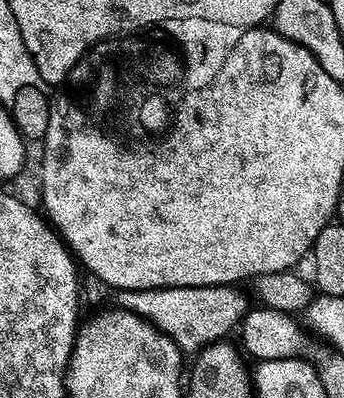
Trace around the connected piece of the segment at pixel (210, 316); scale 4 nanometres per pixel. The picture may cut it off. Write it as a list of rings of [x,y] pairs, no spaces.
[[[237,285],[224,287],[160,287],[142,291],[117,291],[116,306],[122,311],[134,311],[148,323],[158,327],[182,353],[196,353],[209,343],[224,340],[229,330],[236,328],[250,311],[251,299]]]

